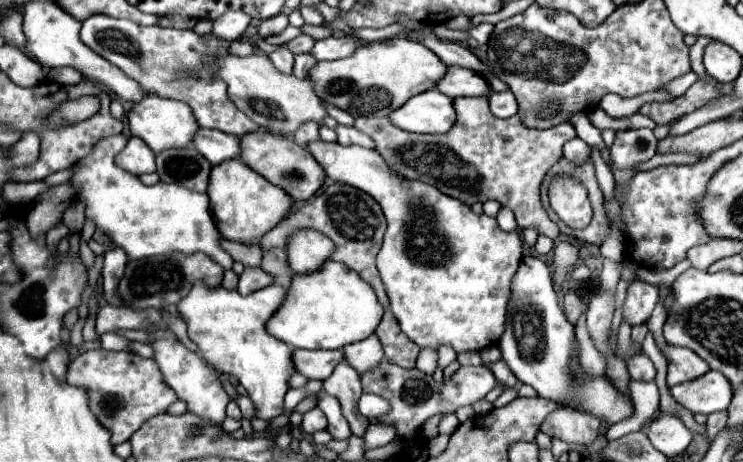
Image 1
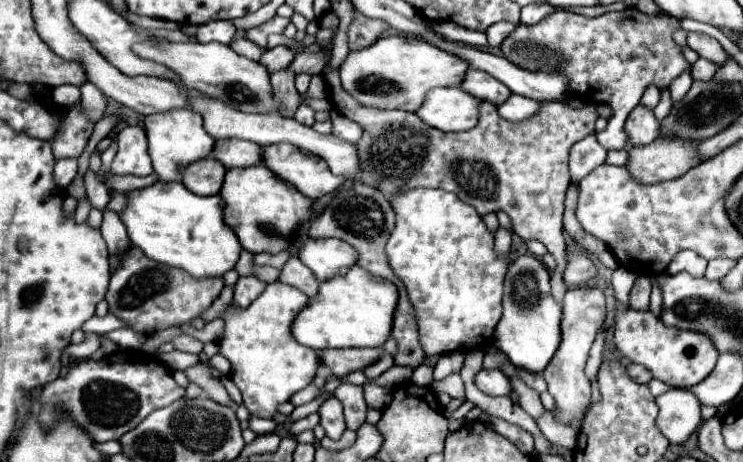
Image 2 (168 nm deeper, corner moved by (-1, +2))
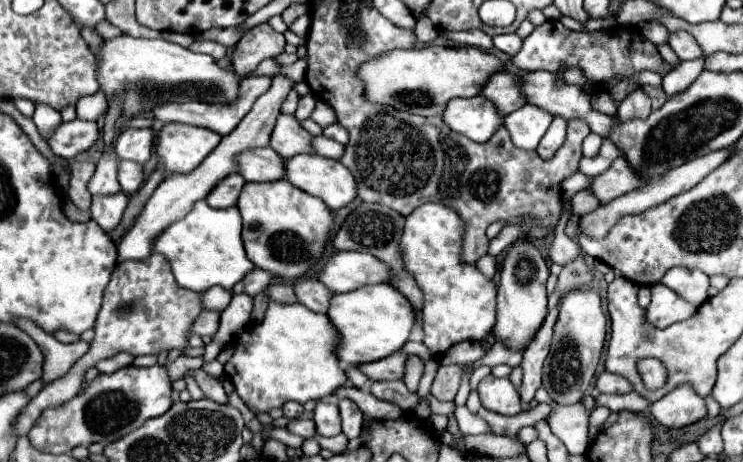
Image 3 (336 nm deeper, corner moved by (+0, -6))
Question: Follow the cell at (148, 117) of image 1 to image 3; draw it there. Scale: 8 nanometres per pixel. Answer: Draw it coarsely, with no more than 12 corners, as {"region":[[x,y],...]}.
{"region":[[168,123],[156,137],[164,179],[190,173],[220,135]]}

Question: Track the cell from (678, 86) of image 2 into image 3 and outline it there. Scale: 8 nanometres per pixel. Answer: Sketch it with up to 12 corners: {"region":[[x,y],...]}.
{"region":[[682,61],[664,75],[668,97],[686,89],[704,69],[704,61]]}

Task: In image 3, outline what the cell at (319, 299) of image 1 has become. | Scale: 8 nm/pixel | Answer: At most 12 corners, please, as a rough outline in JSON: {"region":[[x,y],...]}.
{"region":[[390,283],[330,299],[346,365],[408,341],[412,305]]}

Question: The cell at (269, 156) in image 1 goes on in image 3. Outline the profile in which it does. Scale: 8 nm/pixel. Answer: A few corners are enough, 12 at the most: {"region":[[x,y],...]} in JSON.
{"region":[[284,159],[286,179],[332,211],[356,197],[356,181],[340,161]]}

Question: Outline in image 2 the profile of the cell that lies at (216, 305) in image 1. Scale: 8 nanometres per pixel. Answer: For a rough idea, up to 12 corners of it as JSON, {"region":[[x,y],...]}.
{"region":[[269,283],[229,305],[219,351],[245,407],[273,417],[319,353],[291,325],[309,297]]}

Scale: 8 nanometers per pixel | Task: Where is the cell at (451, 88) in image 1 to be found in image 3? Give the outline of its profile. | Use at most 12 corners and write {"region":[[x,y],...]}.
{"region":[[506,71],[490,75],[482,95],[502,117],[526,103]]}

